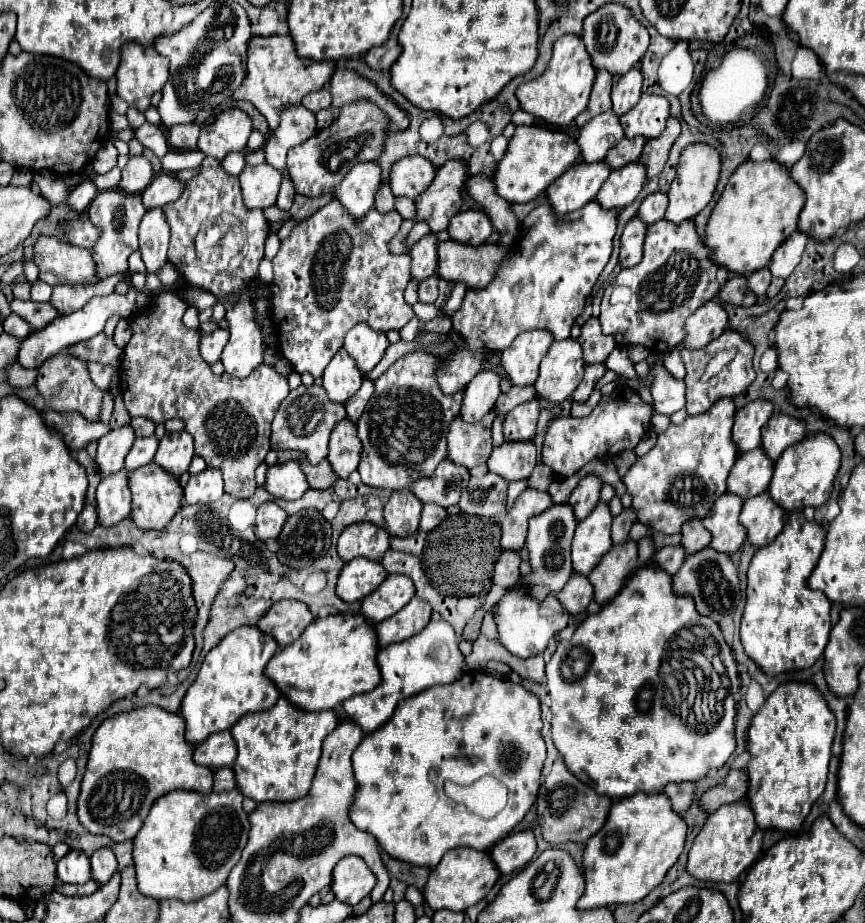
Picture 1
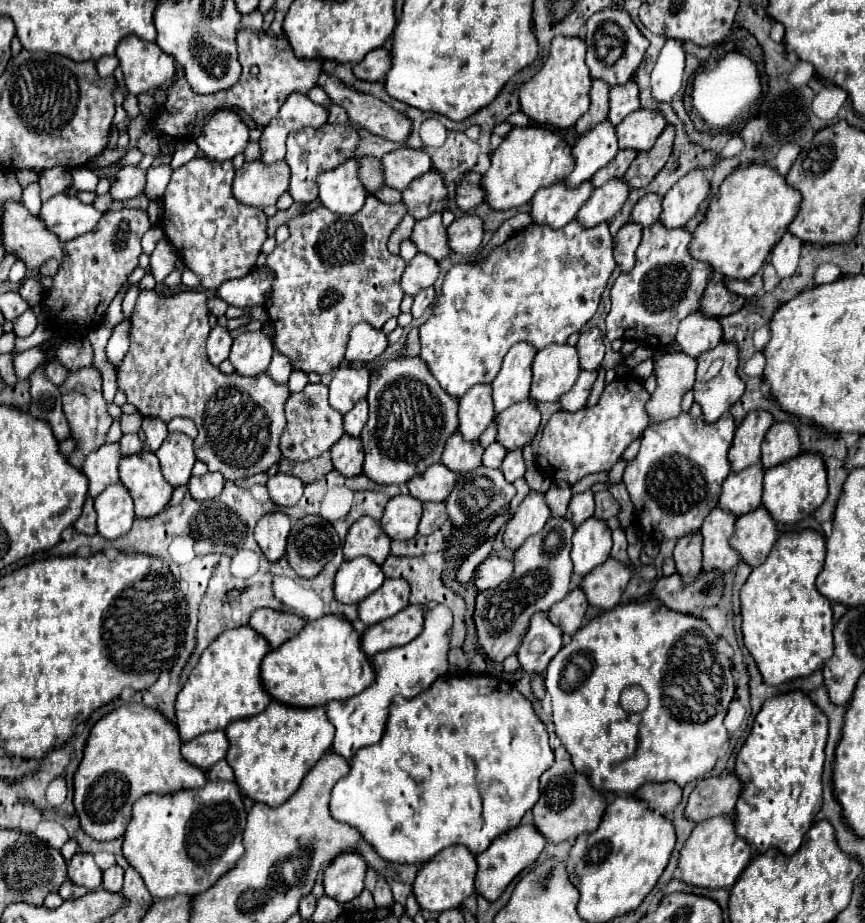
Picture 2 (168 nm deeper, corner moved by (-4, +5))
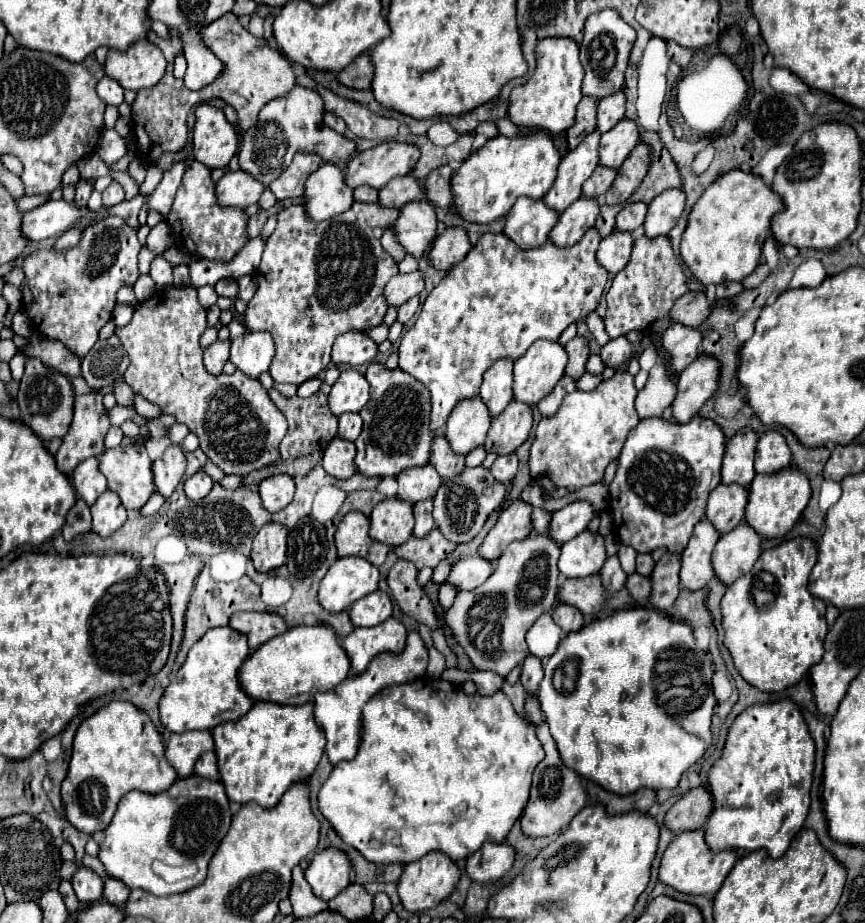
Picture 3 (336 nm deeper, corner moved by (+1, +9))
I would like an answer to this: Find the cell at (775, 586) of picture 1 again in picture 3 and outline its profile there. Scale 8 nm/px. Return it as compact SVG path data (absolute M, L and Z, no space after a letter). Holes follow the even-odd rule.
M795 537L783 541L777 547L763 551L753 571L731 583L721 599L725 645L729 647L741 677L759 691L783 691L785 687L795 685L823 657L823 641L827 635L825 601L817 599L807 589L807 579L815 563L817 547L811 539Z

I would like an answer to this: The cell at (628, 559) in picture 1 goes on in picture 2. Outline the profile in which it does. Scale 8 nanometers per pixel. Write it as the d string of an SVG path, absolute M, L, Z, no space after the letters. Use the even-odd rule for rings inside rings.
M608 559L602 567L596 567L582 579L582 591L590 605L610 611L618 605L622 591L630 579L630 569L624 563Z

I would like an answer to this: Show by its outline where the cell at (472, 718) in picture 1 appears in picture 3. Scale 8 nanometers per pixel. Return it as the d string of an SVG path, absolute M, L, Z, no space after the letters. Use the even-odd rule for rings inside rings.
M419 679L407 685L395 685L395 687L385 687L379 691L369 703L363 707L363 741L361 747L351 761L341 761L333 767L329 779L323 783L319 791L319 811L329 819L333 829L341 835L341 839L355 847L365 859L373 863L401 863L407 865L411 861L421 859L429 851L441 851L449 855L453 861L467 859L473 855L485 841L491 843L503 843L507 833L511 831L513 823L517 817L523 813L527 799L529 799L529 789L531 789L531 777L537 767L537 763L543 759L543 745L537 739L535 725L531 725L527 719L517 715L513 711L513 705L509 699L505 699L503 691L497 691L493 695L467 695L459 685L451 685L441 679Z

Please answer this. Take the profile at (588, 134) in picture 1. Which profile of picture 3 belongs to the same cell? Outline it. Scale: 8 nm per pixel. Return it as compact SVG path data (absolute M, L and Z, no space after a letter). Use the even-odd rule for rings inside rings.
M599 131L589 133L579 147L575 147L561 159L557 179L551 191L543 197L551 209L561 213L581 197L583 183L599 165L599 139L601 139Z

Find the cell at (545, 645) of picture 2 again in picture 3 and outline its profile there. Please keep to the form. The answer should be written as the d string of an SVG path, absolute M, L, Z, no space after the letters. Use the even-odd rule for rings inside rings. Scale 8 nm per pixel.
M527 655L521 667L521 683L527 689L527 693L537 693L539 681L543 679L543 665L541 659L535 655Z

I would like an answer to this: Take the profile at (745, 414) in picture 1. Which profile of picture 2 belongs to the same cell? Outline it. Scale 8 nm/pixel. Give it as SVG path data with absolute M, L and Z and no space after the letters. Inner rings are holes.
M752 411L736 429L734 443L728 451L730 471L738 473L750 465L760 463L760 445L772 425L772 415L766 411Z

